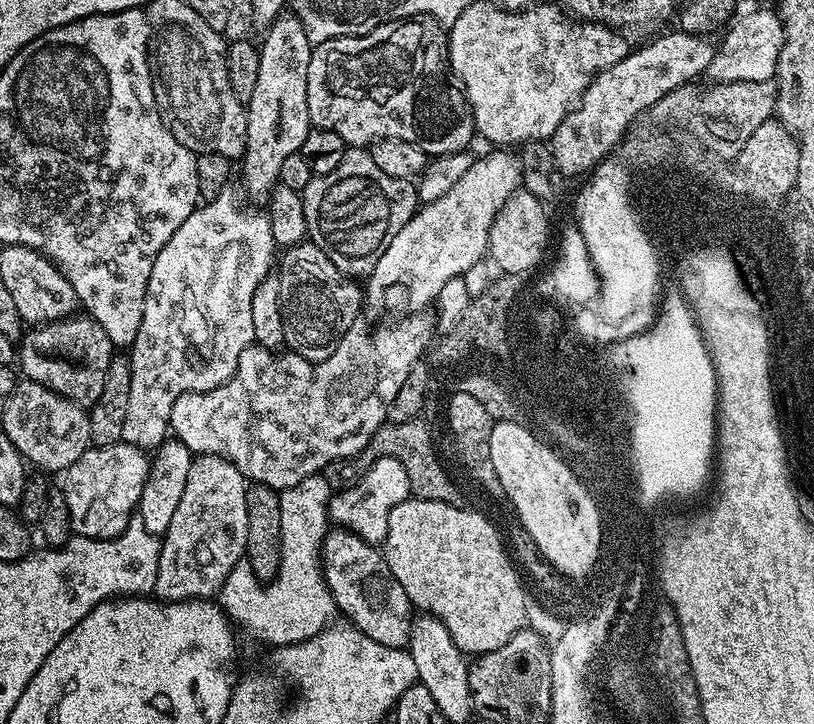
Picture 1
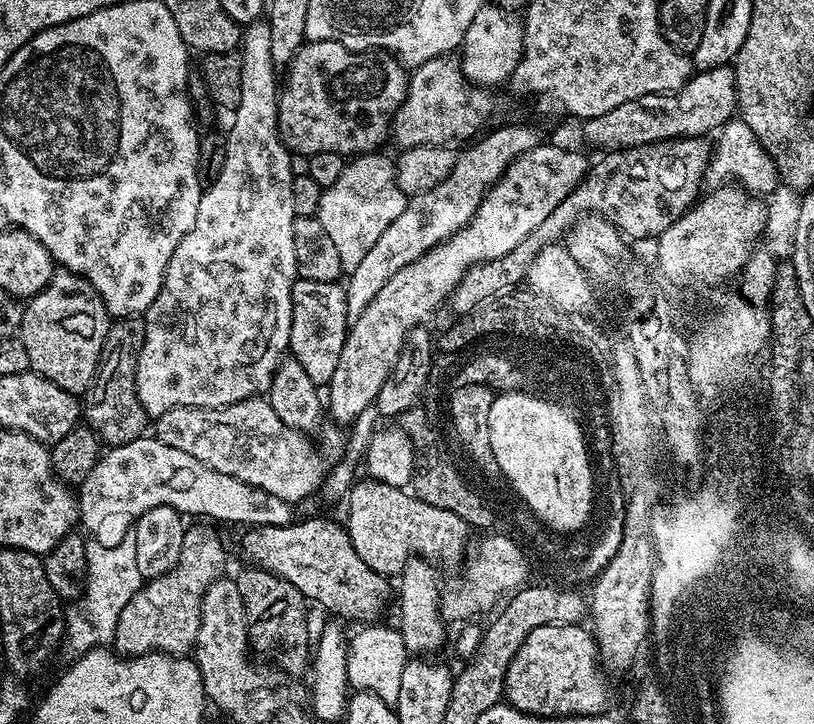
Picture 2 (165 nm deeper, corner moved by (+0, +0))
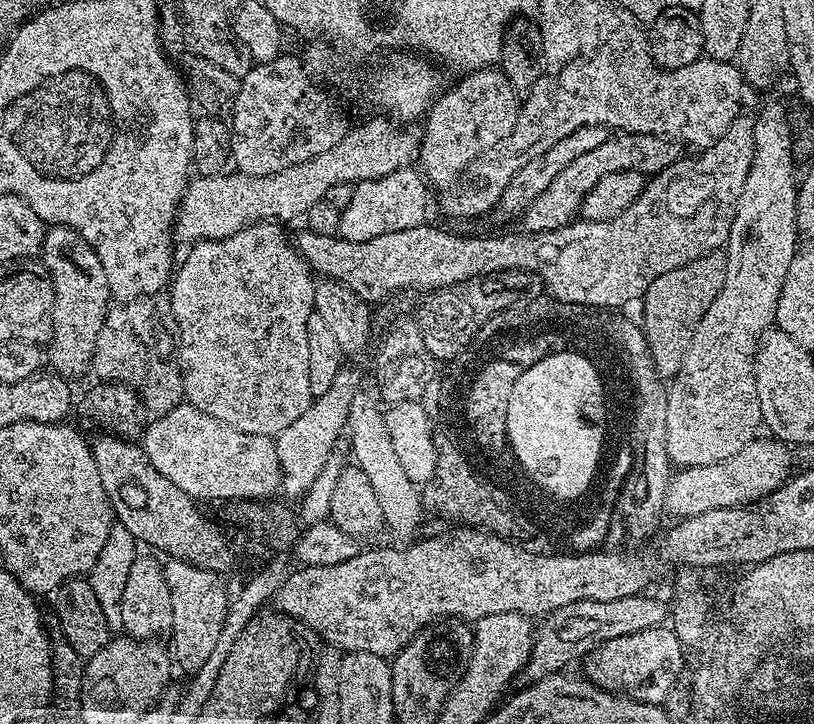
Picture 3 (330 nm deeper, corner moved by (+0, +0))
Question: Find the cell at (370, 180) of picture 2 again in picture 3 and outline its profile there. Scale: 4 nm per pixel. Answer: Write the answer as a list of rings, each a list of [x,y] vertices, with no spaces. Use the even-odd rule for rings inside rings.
[[[415,167],[394,170],[382,178],[359,181],[354,187],[350,206],[340,209],[341,240],[366,242],[366,238],[378,238],[378,234],[394,234],[398,230],[410,230],[425,223],[428,212],[429,185]]]

